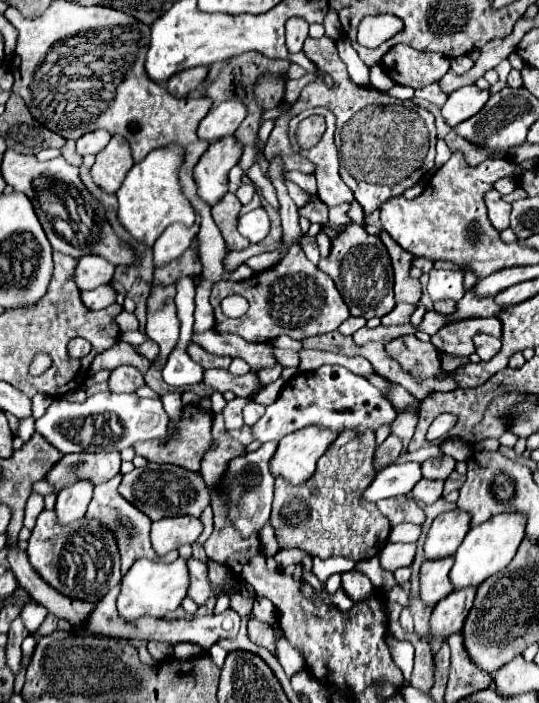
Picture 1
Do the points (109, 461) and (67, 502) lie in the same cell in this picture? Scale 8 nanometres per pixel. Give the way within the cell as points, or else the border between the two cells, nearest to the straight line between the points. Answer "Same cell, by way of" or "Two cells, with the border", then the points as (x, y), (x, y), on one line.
Two cells, with the border (57, 494), (64, 486), (69, 486), (78, 480), (90, 479), (95, 485)

